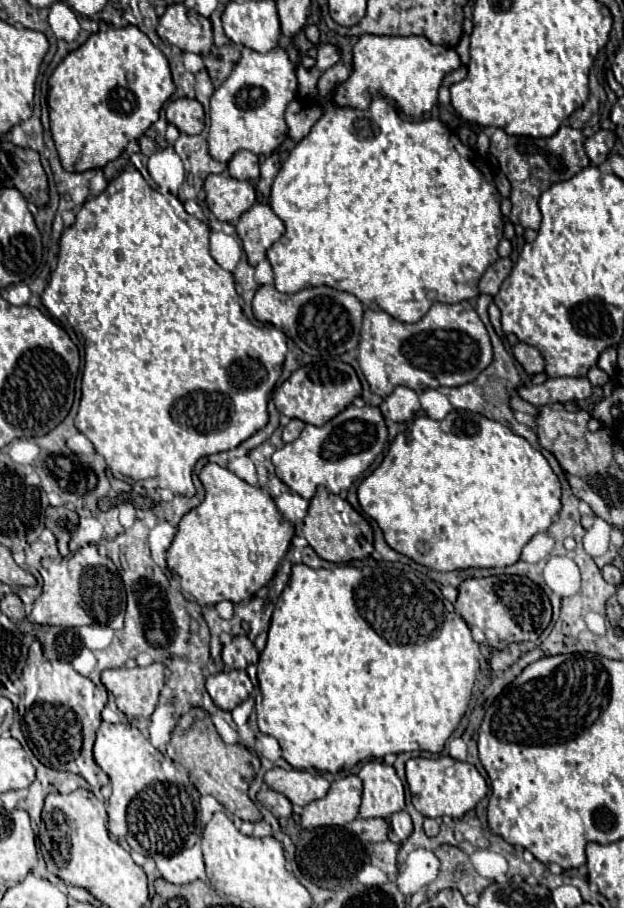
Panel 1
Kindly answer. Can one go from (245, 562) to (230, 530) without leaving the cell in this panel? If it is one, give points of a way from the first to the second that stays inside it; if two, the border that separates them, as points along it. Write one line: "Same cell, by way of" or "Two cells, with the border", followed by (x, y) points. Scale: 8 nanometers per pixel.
Same cell, by way of (242, 543)

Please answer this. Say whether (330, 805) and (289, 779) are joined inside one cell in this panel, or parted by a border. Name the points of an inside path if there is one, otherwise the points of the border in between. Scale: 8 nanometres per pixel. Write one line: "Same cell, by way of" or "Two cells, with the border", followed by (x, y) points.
Two cells, with the border (300, 809), (315, 800), (324, 798), (329, 791), (330, 784)

